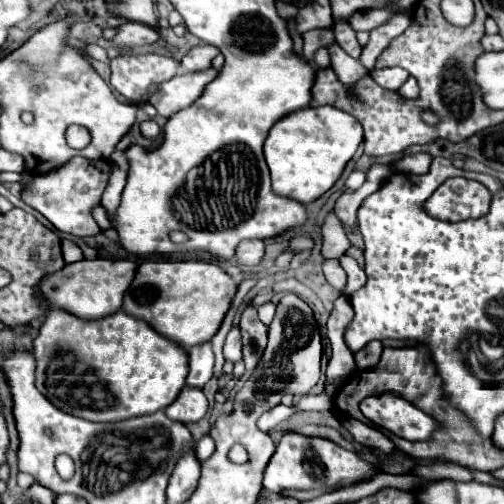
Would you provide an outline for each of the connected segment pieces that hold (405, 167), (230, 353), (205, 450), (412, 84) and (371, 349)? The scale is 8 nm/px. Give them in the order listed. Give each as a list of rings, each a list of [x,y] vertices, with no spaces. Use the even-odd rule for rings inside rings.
[[[417,153],[417,155],[403,155],[401,159],[395,161],[395,165],[397,165],[397,171],[423,175],[429,171],[431,161],[433,161],[433,157],[429,153]]]
[[[231,327],[229,335],[227,335],[227,341],[225,341],[225,347],[223,347],[223,355],[225,355],[225,361],[231,361],[231,363],[237,363],[241,359],[241,333],[239,333],[239,327]]]
[[[205,435],[201,441],[197,441],[197,447],[195,447],[195,455],[197,459],[203,463],[211,457],[211,453],[215,451],[215,445],[213,445],[213,439],[209,435]]]
[[[409,77],[401,87],[399,87],[399,95],[405,99],[417,99],[419,97],[419,87],[415,77]]]
[[[371,341],[371,343],[369,343],[365,349],[357,351],[357,353],[355,353],[357,369],[359,369],[359,371],[367,371],[367,369],[373,369],[373,367],[379,363],[381,351],[383,351],[383,345],[381,345],[379,341]]]

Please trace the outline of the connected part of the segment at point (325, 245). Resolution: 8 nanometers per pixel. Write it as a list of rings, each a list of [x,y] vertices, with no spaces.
[[[333,211],[327,213],[321,233],[323,233],[323,237],[321,237],[323,239],[323,243],[321,243],[323,259],[339,259],[351,245],[345,231],[343,231],[341,221],[335,217]]]

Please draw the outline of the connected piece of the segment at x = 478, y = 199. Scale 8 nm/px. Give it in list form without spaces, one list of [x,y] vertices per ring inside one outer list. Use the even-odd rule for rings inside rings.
[[[449,179],[425,202],[424,209],[429,215],[445,221],[465,221],[483,217],[489,211],[491,193],[469,179]]]

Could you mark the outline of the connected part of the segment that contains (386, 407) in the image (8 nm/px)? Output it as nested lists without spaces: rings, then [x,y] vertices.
[[[371,395],[360,403],[363,415],[377,427],[395,433],[401,439],[427,439],[435,429],[435,421],[421,413],[415,405],[403,403],[397,395]]]

